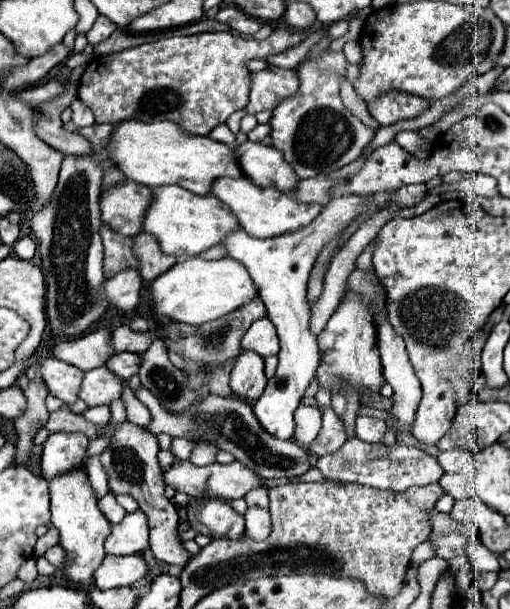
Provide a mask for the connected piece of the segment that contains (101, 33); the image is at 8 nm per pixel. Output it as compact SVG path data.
M99 16L97 20L95 20L95 24L93 24L93 28L89 30L89 34L87 34L87 40L89 40L89 44L99 44L99 42L103 42L105 38L109 38L113 32L117 30L117 24L113 24L109 18L105 18L105 16Z

